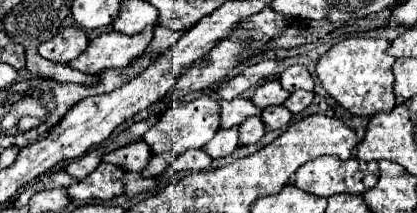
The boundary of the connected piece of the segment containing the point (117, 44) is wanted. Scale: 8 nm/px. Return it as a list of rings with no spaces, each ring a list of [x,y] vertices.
[[[144,30],[136,36],[126,36],[122,32],[106,32],[96,36],[88,48],[70,62],[74,70],[86,74],[98,74],[108,68],[126,68],[134,58],[138,58],[152,40],[152,30]]]

